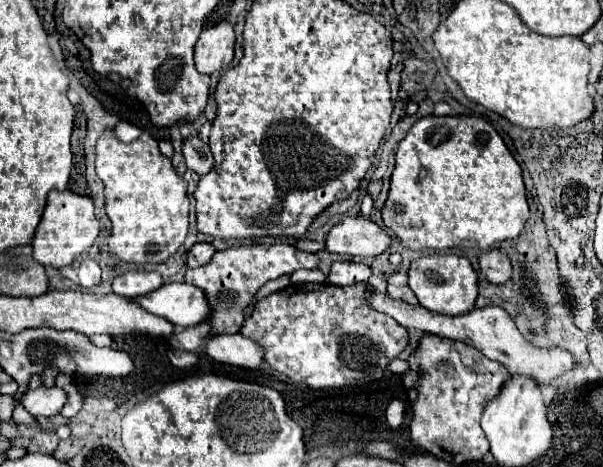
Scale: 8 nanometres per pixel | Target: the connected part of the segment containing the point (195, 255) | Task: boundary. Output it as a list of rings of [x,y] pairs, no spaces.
[[[196,242],[194,246],[192,246],[192,250],[188,252],[188,266],[190,268],[196,268],[196,266],[202,266],[202,264],[206,264],[212,256],[214,256],[214,246],[212,244],[206,244],[206,242]]]

